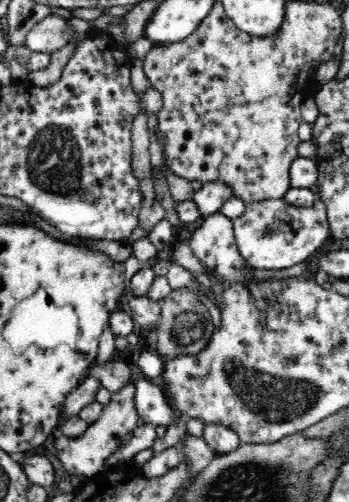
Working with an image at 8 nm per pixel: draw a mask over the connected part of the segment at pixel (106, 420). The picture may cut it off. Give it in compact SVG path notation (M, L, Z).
M132 378L118 392L111 392L110 400L103 405L101 415L79 437L70 439L62 435L56 439L55 446L57 446L58 456L70 475L84 475L92 479L105 470L106 460L115 454L118 448L121 448L122 440L139 425L140 415L136 410L136 401L134 401L135 382L136 380Z

